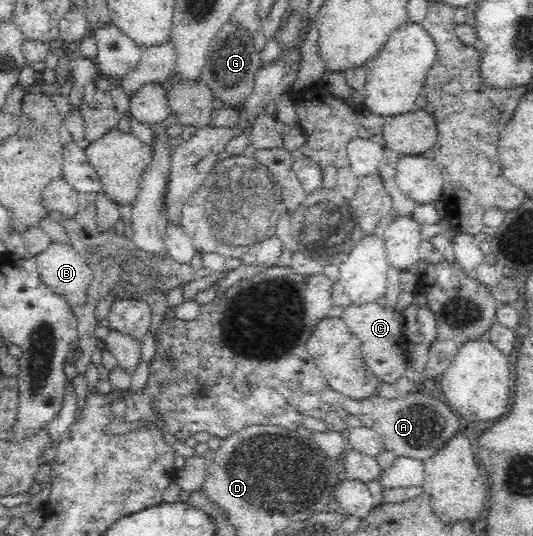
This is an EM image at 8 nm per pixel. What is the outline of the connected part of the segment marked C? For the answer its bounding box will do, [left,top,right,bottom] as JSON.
[342,302,409,384]

